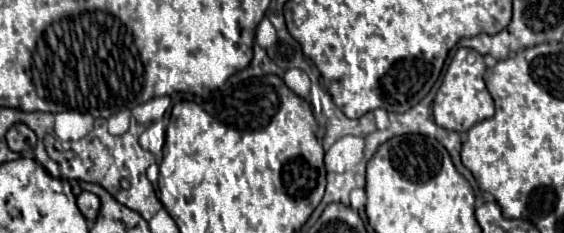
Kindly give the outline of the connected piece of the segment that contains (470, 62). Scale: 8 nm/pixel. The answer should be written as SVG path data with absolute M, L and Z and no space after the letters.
M472 48L456 50L456 54L444 74L442 86L432 102L434 122L438 126L442 126L446 130L454 130L454 132L466 132L476 122L494 116L494 102L484 84L484 70L486 70L486 64L484 64L484 58L480 52L476 52Z

